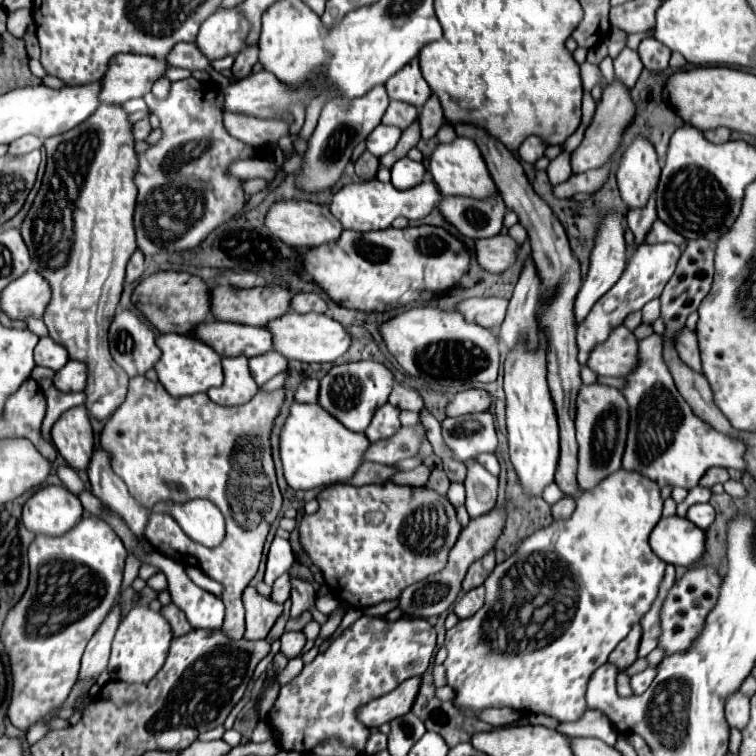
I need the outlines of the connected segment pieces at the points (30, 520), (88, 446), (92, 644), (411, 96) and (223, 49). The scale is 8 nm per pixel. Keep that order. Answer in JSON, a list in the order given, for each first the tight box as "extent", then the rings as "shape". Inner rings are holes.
[{"extent":[23,486,83,536],"shape":[[[47,486],[35,492],[23,506],[23,524],[35,534],[59,536],[71,530],[83,516],[83,506],[65,486]]]},{"extent":[51,406,93,470],"shape":[[[73,406],[51,428],[53,444],[73,470],[87,470],[93,454],[93,430],[85,406]]]},{"extent":[77,606,121,682],"shape":[[[115,606],[85,648],[85,654],[81,658],[79,678],[77,678],[79,682],[91,682],[107,668],[111,642],[113,642],[115,630],[119,626],[119,620],[121,620],[121,612],[119,612],[119,606]]]},{"extent":[385,58,431,108],"shape":[[[413,58],[411,64],[403,66],[399,74],[393,74],[385,86],[391,100],[401,100],[417,108],[423,106],[423,102],[427,102],[427,98],[431,96],[431,88],[421,74],[417,58]]]},{"extent":[195,8,251,60],"shape":[[[239,8],[217,10],[201,24],[195,44],[209,60],[233,56],[245,48],[249,30],[251,22],[239,14]]]}]

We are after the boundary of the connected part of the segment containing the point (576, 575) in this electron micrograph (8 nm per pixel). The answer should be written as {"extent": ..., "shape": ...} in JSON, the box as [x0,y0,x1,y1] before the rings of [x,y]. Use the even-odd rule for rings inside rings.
{"extent":[443,470,665,722],"shape":[[[617,470],[615,474],[609,474],[609,478],[599,482],[599,486],[595,486],[595,490],[587,490],[587,494],[579,494],[577,508],[569,520],[557,520],[551,526],[541,528],[539,532],[535,532],[533,536],[523,540],[517,554],[513,554],[505,562],[497,564],[493,574],[485,580],[485,588],[487,588],[485,606],[477,614],[473,614],[471,618],[459,620],[451,630],[447,630],[447,636],[445,636],[447,660],[443,666],[447,670],[447,684],[451,688],[455,688],[455,692],[457,692],[457,698],[453,700],[453,704],[465,716],[477,716],[477,712],[487,708],[487,706],[489,708],[491,706],[495,706],[495,708],[509,706],[509,708],[515,708],[519,712],[541,712],[541,714],[557,718],[559,722],[577,720],[587,710],[585,688],[587,688],[591,674],[607,662],[607,656],[629,634],[631,624],[641,620],[641,616],[651,608],[651,602],[657,596],[657,588],[659,588],[659,582],[661,582],[663,572],[665,572],[665,562],[653,554],[647,538],[649,538],[651,530],[655,528],[655,524],[659,522],[661,510],[663,510],[663,498],[661,498],[659,486],[655,486],[655,482],[651,482],[649,478],[643,478],[641,474]]]}

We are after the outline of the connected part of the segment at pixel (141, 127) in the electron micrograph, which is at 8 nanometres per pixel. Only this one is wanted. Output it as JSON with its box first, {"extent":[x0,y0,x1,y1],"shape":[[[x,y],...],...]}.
{"extent":[133,118,151,140],"shape":[[[145,118],[145,120],[139,120],[139,122],[135,122],[135,126],[133,126],[133,134],[135,134],[135,140],[147,140],[147,136],[151,134],[151,124],[149,124],[149,120]]]}

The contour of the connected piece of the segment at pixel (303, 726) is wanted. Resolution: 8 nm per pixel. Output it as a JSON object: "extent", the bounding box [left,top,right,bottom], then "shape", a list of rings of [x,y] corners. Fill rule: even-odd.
{"extent":[267,616,435,754],"shape":[[[361,616],[339,636],[329,644],[325,652],[319,652],[311,664],[305,664],[303,670],[291,682],[279,686],[279,694],[273,702],[273,708],[267,714],[267,722],[279,734],[277,742],[281,750],[309,754],[319,744],[325,744],[329,740],[339,740],[343,746],[355,748],[357,754],[363,754],[371,732],[367,726],[361,726],[357,718],[359,708],[395,690],[403,680],[423,674],[435,650],[435,628],[423,618],[417,618],[417,620],[401,618],[395,622],[389,622],[383,616]]]}

